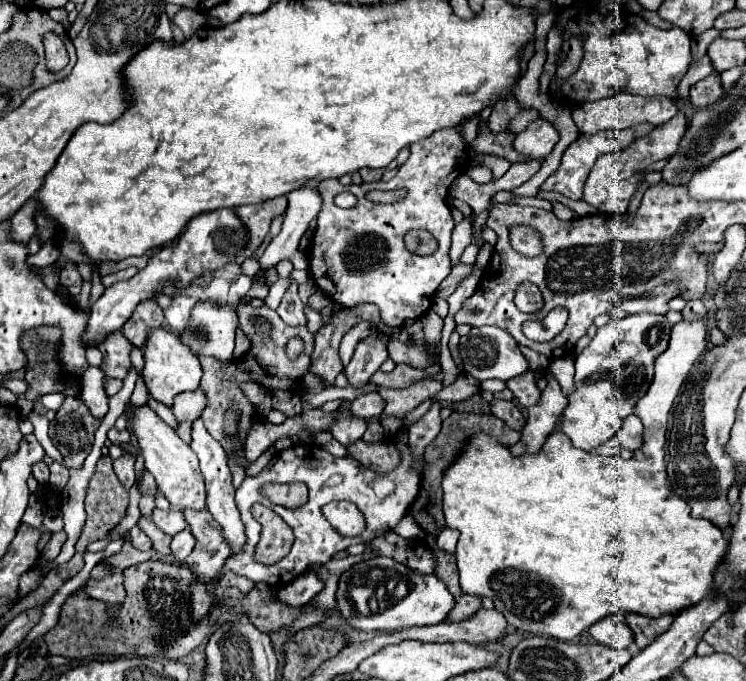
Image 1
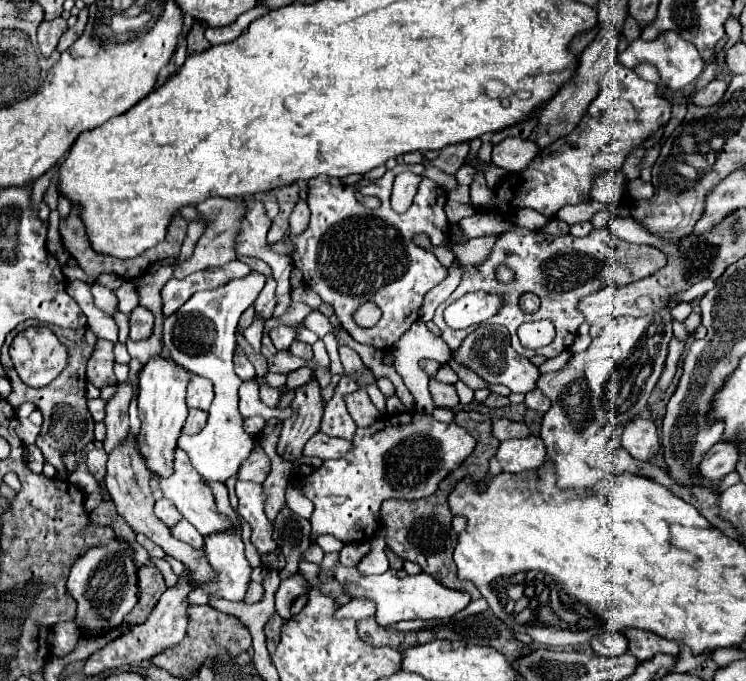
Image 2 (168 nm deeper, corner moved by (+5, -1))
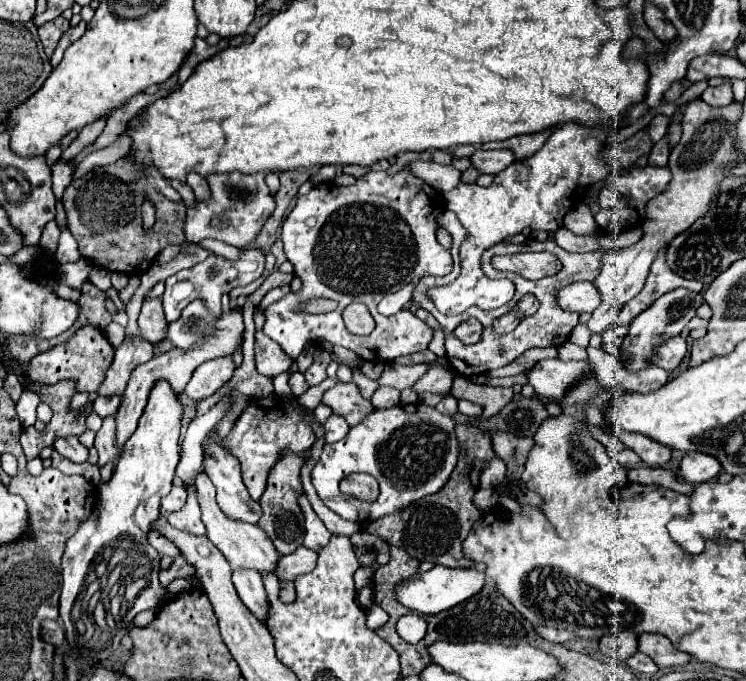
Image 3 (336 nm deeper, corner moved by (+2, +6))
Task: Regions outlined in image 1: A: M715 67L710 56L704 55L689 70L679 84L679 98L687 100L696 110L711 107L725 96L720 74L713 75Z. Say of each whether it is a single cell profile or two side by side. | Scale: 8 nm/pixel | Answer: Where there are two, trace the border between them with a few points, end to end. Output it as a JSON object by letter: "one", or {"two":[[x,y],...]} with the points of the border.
{"A":{"two":[[711,74],[701,78],[688,91],[687,100]]}}

